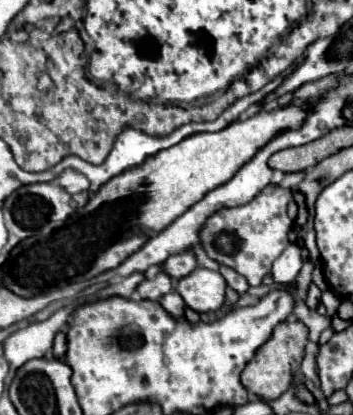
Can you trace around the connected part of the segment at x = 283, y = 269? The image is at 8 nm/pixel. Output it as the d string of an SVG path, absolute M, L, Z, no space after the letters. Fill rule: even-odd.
M289 243L289 247L279 255L279 259L275 259L271 275L281 285L293 283L301 271L301 265L303 265L301 247L297 243Z

